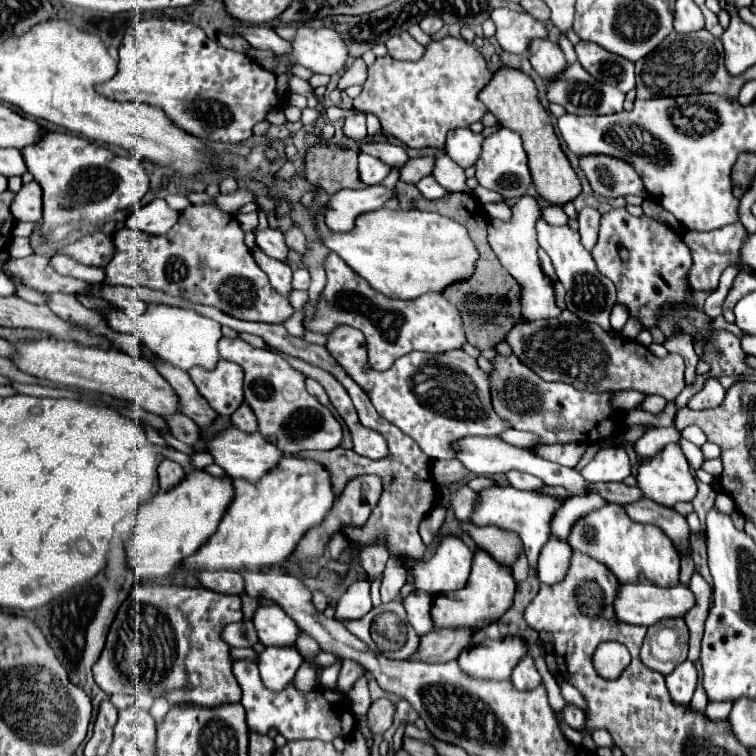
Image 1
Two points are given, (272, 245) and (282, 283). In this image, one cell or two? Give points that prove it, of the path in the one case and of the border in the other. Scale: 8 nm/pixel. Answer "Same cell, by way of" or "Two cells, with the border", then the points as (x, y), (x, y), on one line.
Two cells, with the border (257, 246), (259, 246), (269, 257), (277, 259), (277, 261), (286, 262)

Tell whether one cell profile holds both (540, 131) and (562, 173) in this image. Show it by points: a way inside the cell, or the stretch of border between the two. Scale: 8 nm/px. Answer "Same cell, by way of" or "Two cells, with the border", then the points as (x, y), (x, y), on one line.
Same cell, by way of (559, 173)

